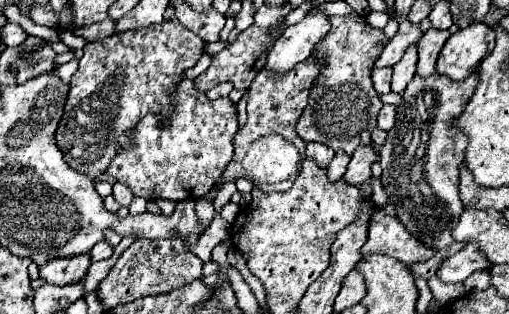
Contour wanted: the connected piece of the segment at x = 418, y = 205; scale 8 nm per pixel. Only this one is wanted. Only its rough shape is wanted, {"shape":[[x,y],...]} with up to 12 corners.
{"shape":[[416,75],[380,149],[398,219],[436,251],[434,277],[466,245],[456,127],[478,83]]}

